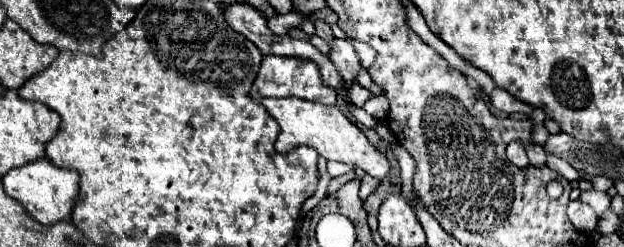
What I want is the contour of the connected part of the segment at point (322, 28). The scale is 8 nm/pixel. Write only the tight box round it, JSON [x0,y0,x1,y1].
[313,20,335,42]

